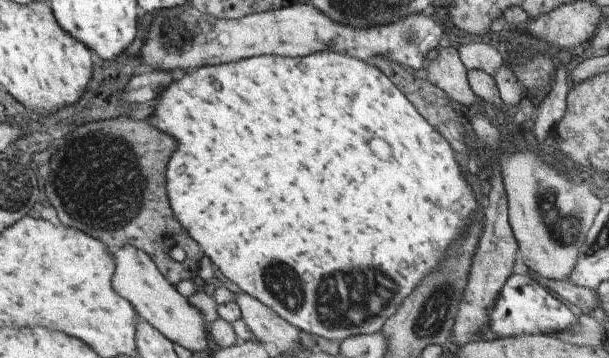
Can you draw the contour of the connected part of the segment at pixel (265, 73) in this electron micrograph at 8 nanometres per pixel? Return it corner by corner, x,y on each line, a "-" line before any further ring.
316,52
304,58
280,55
248,57
182,73
176,82
162,90
158,102
160,104
153,108
152,114
156,118
154,127
174,136
178,142
178,148
166,168
166,192
174,218
218,266
230,285
236,284
242,292
274,310
288,324
314,337
341,342
350,336
380,332
386,320
394,316
418,284
432,272
438,272
440,260
448,258
448,246
468,234
470,214
480,210
476,196
462,174
460,157
450,142
372,63
334,52

